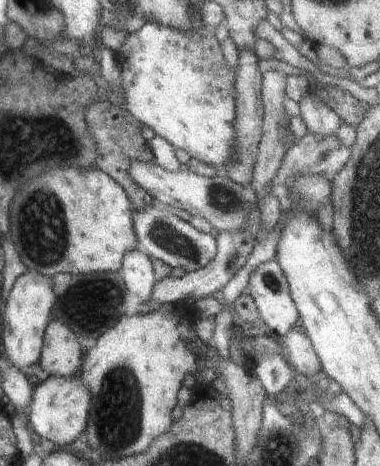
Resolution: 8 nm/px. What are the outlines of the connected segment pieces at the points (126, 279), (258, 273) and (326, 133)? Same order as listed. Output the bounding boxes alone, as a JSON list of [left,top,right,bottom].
[[119,247,157,305],[248,259,298,338],[299,91,341,137]]

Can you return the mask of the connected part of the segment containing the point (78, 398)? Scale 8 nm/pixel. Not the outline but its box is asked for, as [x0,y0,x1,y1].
[27,376,90,449]

